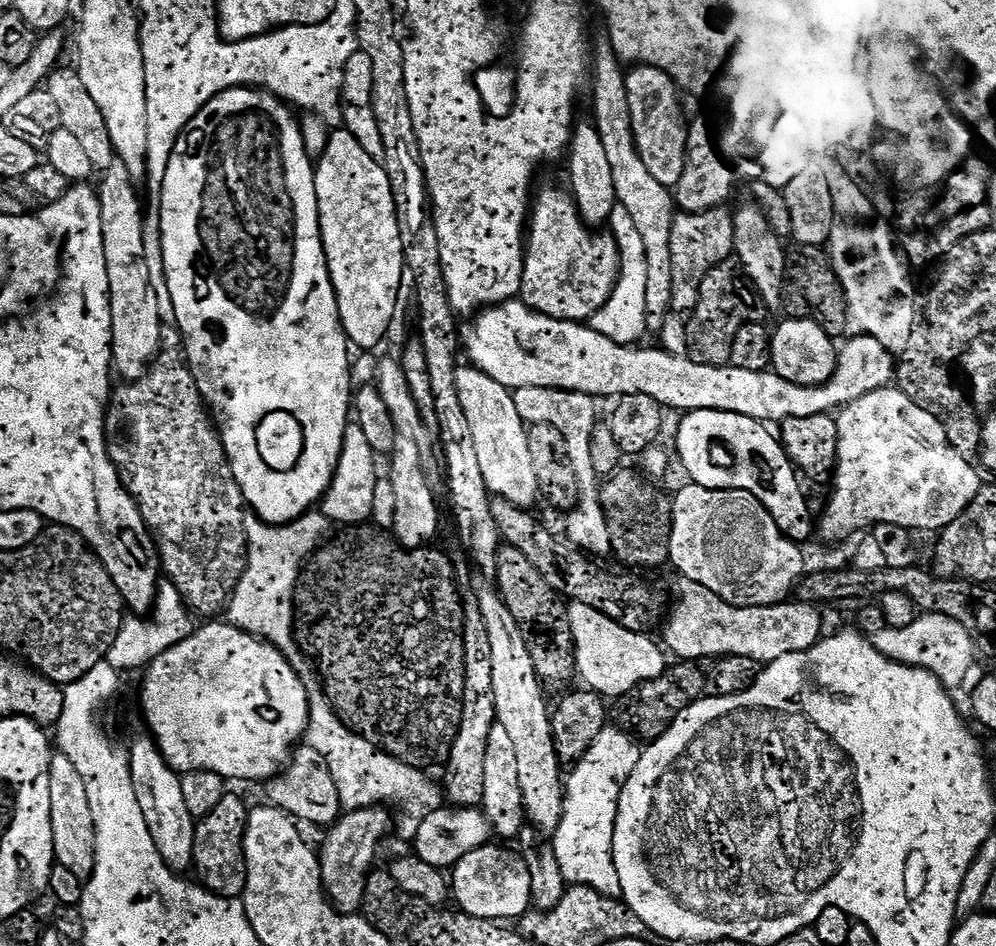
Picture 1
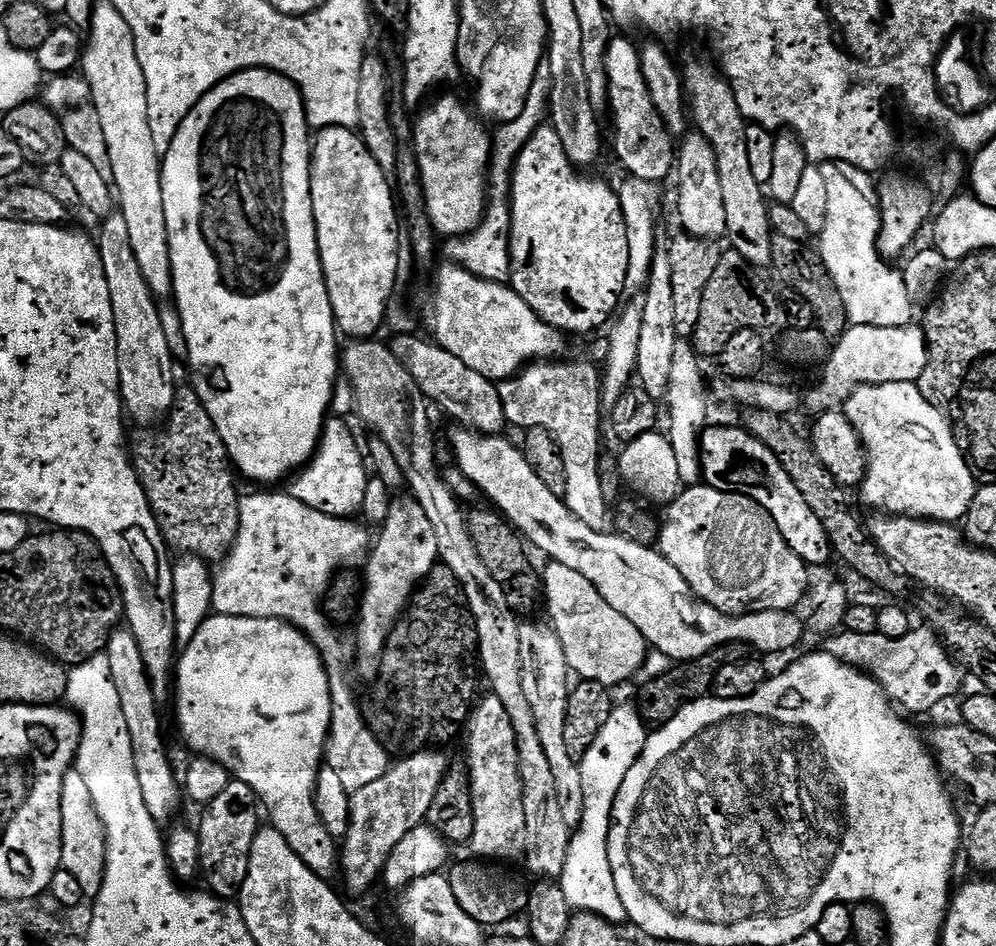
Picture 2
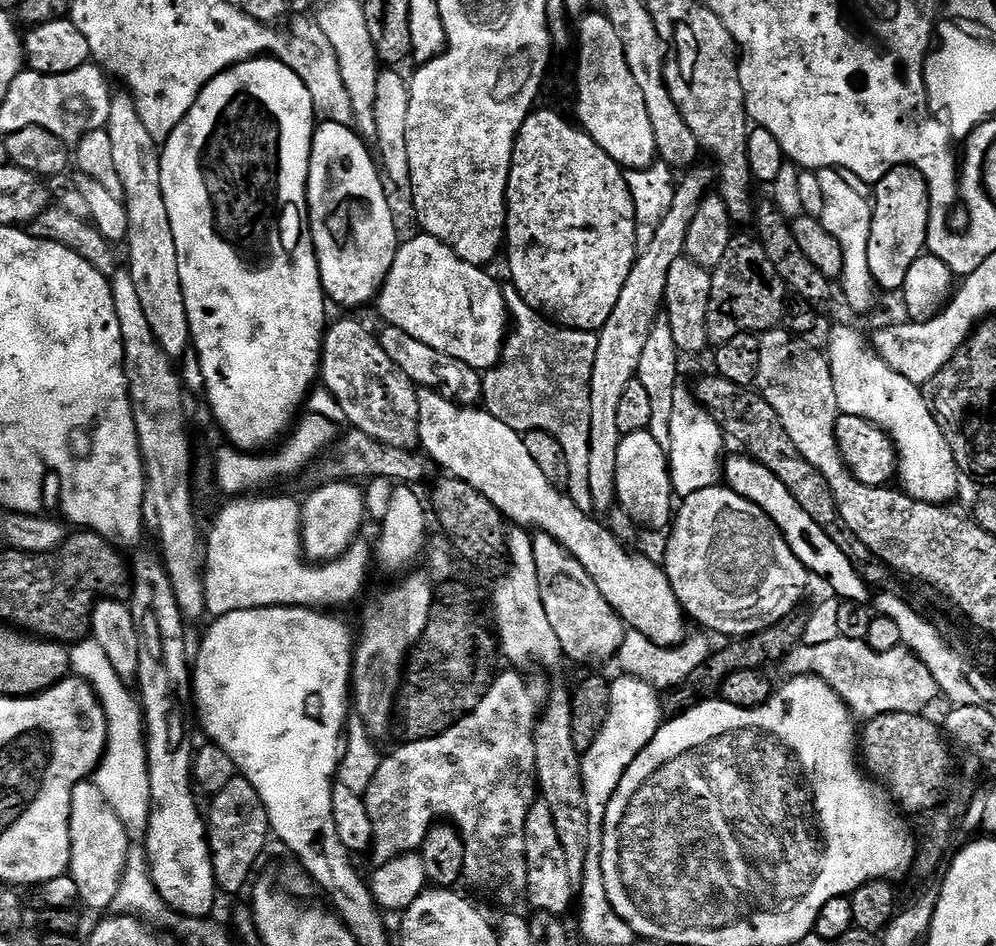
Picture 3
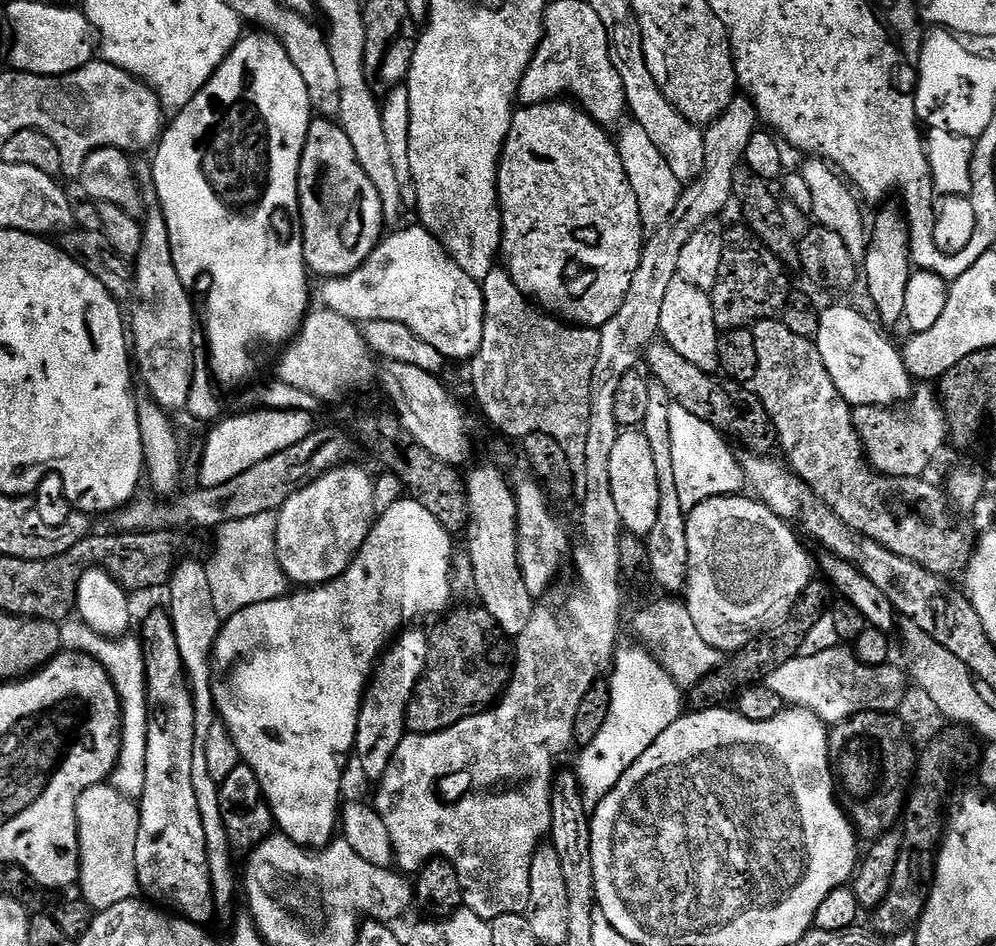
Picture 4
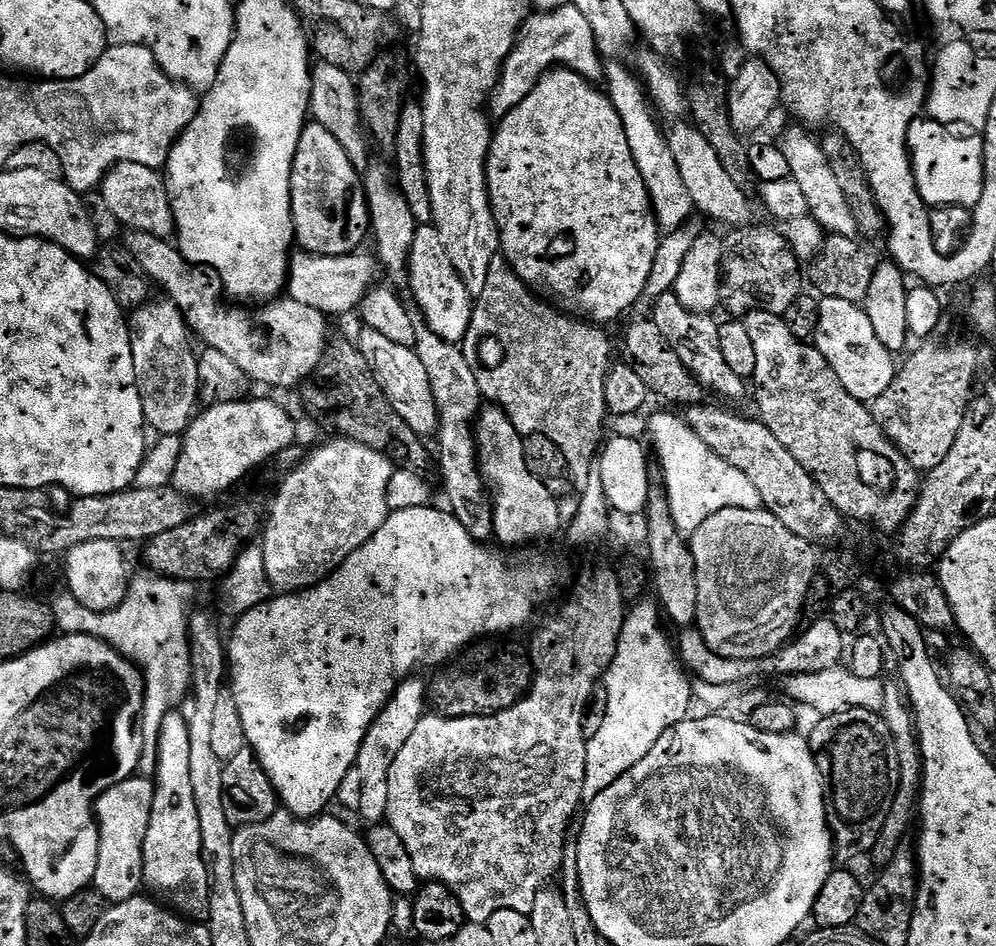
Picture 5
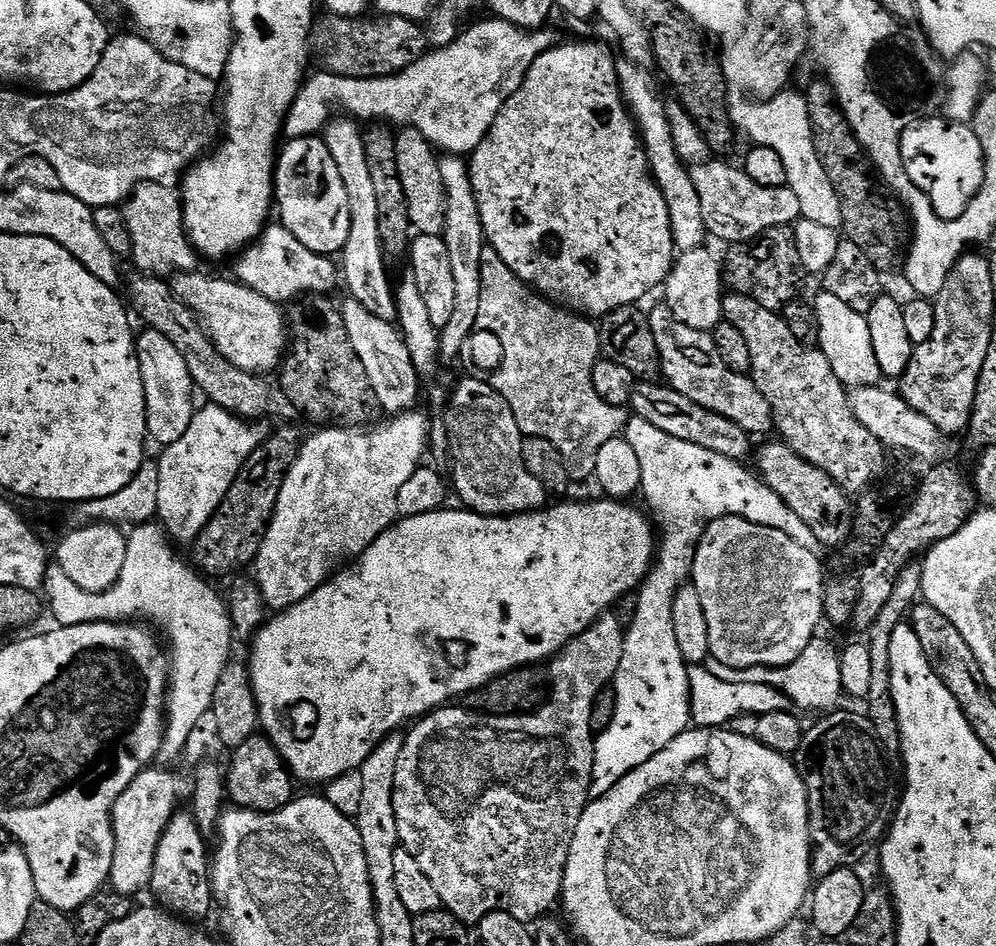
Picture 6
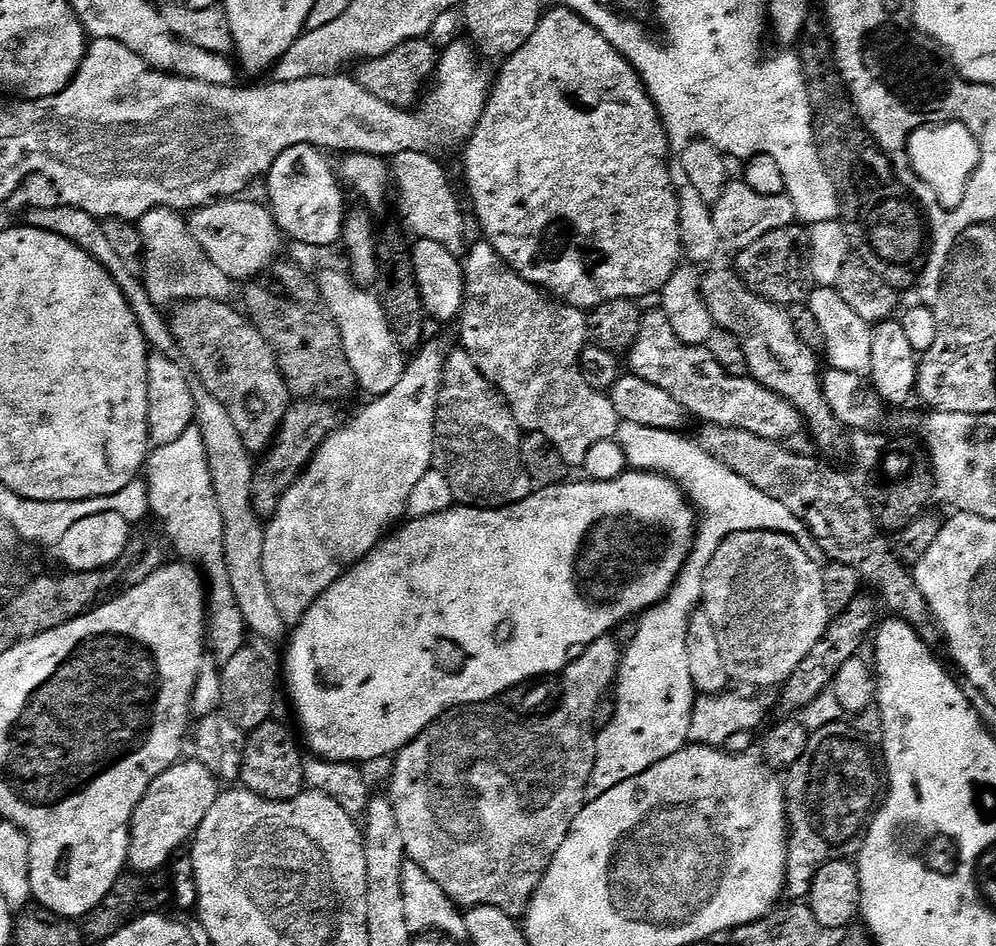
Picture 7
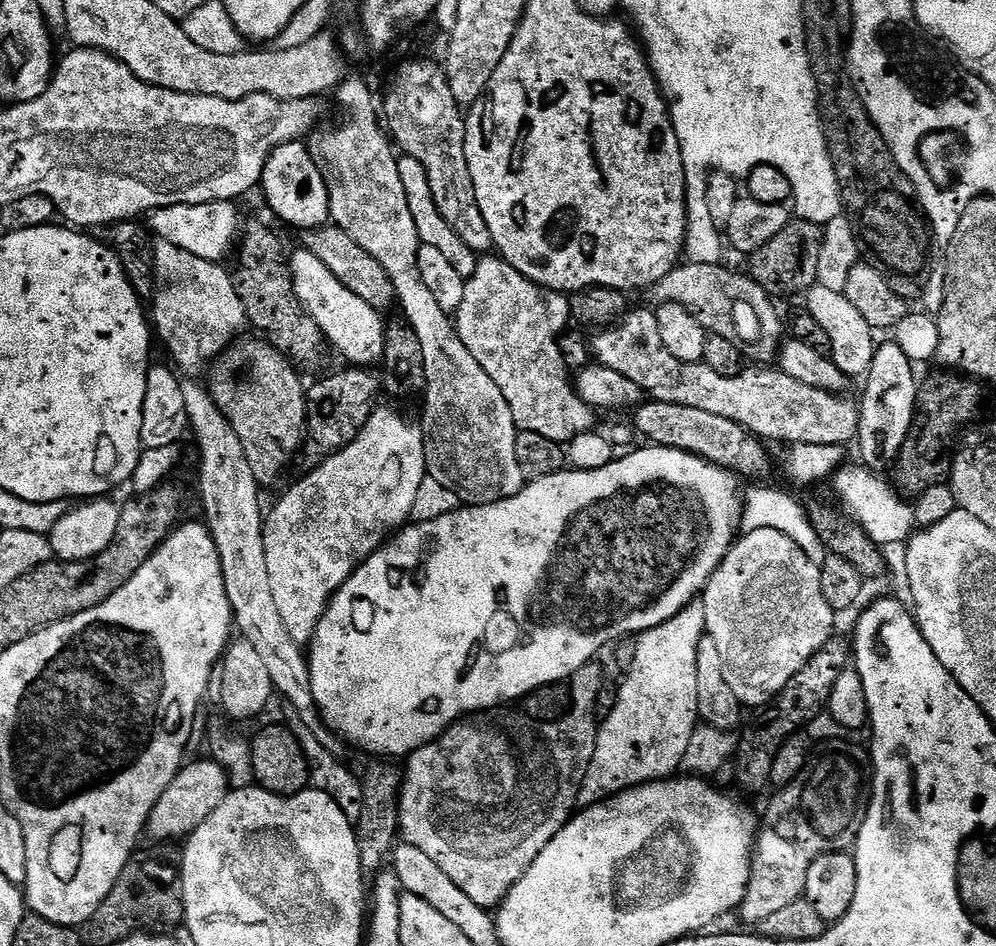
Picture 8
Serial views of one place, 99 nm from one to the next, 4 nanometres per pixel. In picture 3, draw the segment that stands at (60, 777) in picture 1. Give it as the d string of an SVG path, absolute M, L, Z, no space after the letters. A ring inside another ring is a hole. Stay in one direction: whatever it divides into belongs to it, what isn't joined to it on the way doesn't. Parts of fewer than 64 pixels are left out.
M85 782L74 786L74 794L70 798L70 866L68 872L74 878L74 883L78 886L80 895L79 903L85 904L88 908L100 912L103 908L106 910L112 908L114 898L118 894L118 886L124 877L124 867L128 861L130 851L130 837L126 826L122 826L122 820L118 814L102 798L102 790L94 782Z

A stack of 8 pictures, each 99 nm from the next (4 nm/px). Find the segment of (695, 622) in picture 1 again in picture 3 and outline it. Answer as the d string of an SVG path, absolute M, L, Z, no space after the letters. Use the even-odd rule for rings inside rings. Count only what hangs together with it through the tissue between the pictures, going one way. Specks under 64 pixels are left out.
M420 390L417 391L417 396L419 447L436 463L437 469L474 486L474 490L490 498L490 502L494 502L498 511L513 525L525 530L545 532L550 538L557 540L580 563L582 570L586 570L586 574L594 578L594 586L602 590L602 598L610 602L610 606L629 629L640 631L650 641L666 648L673 648L684 641L686 637L684 608L678 602L663 567L657 561L655 564L654 561L639 556L636 553L638 551L629 550L621 545L604 522L596 521L595 515L580 509L561 489L559 492L556 489L557 485L548 480L546 474L542 474L542 470L538 470L534 458L527 451L521 433L494 418L483 407L457 404L455 400L445 398L441 392Z

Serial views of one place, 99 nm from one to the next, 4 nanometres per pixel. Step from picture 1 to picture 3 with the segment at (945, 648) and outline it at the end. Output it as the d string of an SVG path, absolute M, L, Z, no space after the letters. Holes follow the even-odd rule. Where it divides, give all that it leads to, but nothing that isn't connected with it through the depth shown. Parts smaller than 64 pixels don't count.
M838 636L833 641L806 645L803 642L793 648L782 661L784 676L817 676L844 699L853 717L871 718L887 712L925 711L927 704L938 699L934 676L923 662L901 646L889 652L876 652L862 640Z

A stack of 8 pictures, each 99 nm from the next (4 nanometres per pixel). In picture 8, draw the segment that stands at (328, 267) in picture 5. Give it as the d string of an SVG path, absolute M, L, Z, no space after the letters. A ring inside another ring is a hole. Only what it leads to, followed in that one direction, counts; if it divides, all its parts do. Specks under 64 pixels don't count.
M215 200L209 204L183 204L158 208L147 217L146 224L157 237L174 242L176 246L182 246L182 250L198 258L220 262L225 259L223 256L231 248L233 251L238 244L238 233L241 231L242 223L240 224L240 212L236 207L233 201Z

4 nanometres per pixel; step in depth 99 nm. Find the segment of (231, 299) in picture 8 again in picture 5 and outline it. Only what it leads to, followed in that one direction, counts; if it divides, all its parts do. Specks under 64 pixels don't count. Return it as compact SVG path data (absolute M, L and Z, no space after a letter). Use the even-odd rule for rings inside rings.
M122 162L116 164L104 176L103 182L100 183L98 196L101 196L103 207L109 208L118 218L118 222L125 229L157 236L162 240L168 240L175 233L176 219L172 213L172 199L168 197L168 186L165 177L157 169L150 166L141 166L138 162Z

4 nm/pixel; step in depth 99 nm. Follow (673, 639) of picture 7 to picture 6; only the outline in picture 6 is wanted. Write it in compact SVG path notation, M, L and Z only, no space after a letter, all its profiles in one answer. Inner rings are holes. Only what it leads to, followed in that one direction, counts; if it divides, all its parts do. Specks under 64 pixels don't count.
M633 415L625 423L622 436L630 442L634 454L638 454L638 466L642 466L640 492L648 499L649 506L660 515L664 536L662 532L652 569L648 571L643 584L639 585L638 610L635 611L633 624L624 633L622 662L614 681L617 707L614 718L610 726L606 726L606 730L595 737L594 774L588 791L592 798L605 796L627 772L633 772L635 768L642 766L642 762L654 758L658 750L670 746L674 738L689 731L691 724L697 728L723 728L729 723L727 720L736 720L739 716L755 718L771 712L793 711L794 703L791 698L774 686L751 682L722 682L721 679L714 678L704 666L690 667L682 658L682 650L678 650L678 641L674 639L674 598L678 590L689 583L696 548L708 525L723 516L746 518L758 526L782 530L782 534L794 538L794 542L798 542L798 546L805 550L810 550L810 554L823 557L826 552L824 544L814 538L814 530L810 530L810 526L806 526L806 522L802 522L802 518L798 518L798 514L794 514L794 510L790 510L790 506L786 506L786 502L782 502L782 498L778 498L778 494L774 494L774 490L770 490L770 486L766 486L755 471L747 472L741 461L731 460L712 450L703 449L702 446L671 437L637 415Z

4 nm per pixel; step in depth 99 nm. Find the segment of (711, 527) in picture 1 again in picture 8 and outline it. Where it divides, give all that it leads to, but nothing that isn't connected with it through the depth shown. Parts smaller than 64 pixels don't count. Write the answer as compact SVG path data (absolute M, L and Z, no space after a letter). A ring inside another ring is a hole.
M778 530L743 533L733 543L726 558L722 558L718 570L714 570L710 582L704 587L702 599L706 610L704 631L718 645L726 683L730 690L734 690L734 698L738 698L740 705L748 707L749 704L756 709L771 704L786 682L790 682L790 678L794 678L794 674L798 674L798 670L822 650L824 643L834 635L835 628L832 627L838 620L830 602L822 598L820 568L806 558L793 540Z

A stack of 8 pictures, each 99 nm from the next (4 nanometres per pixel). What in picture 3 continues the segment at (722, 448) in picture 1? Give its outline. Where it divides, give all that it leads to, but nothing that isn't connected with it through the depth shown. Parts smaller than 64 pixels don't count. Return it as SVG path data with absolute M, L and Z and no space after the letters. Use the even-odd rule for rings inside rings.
M729 455L723 461L722 480L726 487L734 490L742 498L757 504L780 527L780 533L786 538L790 550L794 550L794 558L798 558L798 562L802 562L802 566L808 569L809 573L824 578L830 583L837 598L841 601L849 600L859 604L868 604L870 586L860 576L859 567L852 563L850 557L842 554L838 546L834 546L830 534L826 534L826 530L822 530L822 526L818 526L818 522L814 522L814 518L810 518L810 514L802 510L802 506L798 506L794 494L790 494L790 490L786 490L782 482L778 482L774 473L766 470L766 466L762 466L751 456L739 455L732 457Z

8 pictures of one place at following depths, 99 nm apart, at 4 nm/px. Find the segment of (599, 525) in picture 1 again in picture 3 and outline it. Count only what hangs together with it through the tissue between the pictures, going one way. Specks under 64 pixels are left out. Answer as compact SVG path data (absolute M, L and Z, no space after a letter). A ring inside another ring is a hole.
M508 286L504 288L504 302L508 307L510 317L510 331L504 341L504 351L500 354L500 361L493 368L487 369L481 377L481 399L483 407L499 421L506 423L510 428L521 434L525 432L545 432L553 436L560 443L560 454L563 467L566 469L566 480L568 476L568 488L566 494L576 505L586 513L593 511L592 499L590 498L590 386L594 374L594 358L598 350L599 335L596 332L583 332L577 328L563 327L536 312L518 294L518 290Z

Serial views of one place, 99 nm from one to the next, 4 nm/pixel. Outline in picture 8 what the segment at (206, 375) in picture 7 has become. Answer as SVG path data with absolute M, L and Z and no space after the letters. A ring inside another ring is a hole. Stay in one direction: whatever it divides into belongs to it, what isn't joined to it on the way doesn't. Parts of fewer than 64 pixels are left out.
M240 338L220 355L210 369L214 402L230 422L246 450L250 470L262 486L276 484L292 459L297 459L306 439L308 394L293 361L267 339Z

